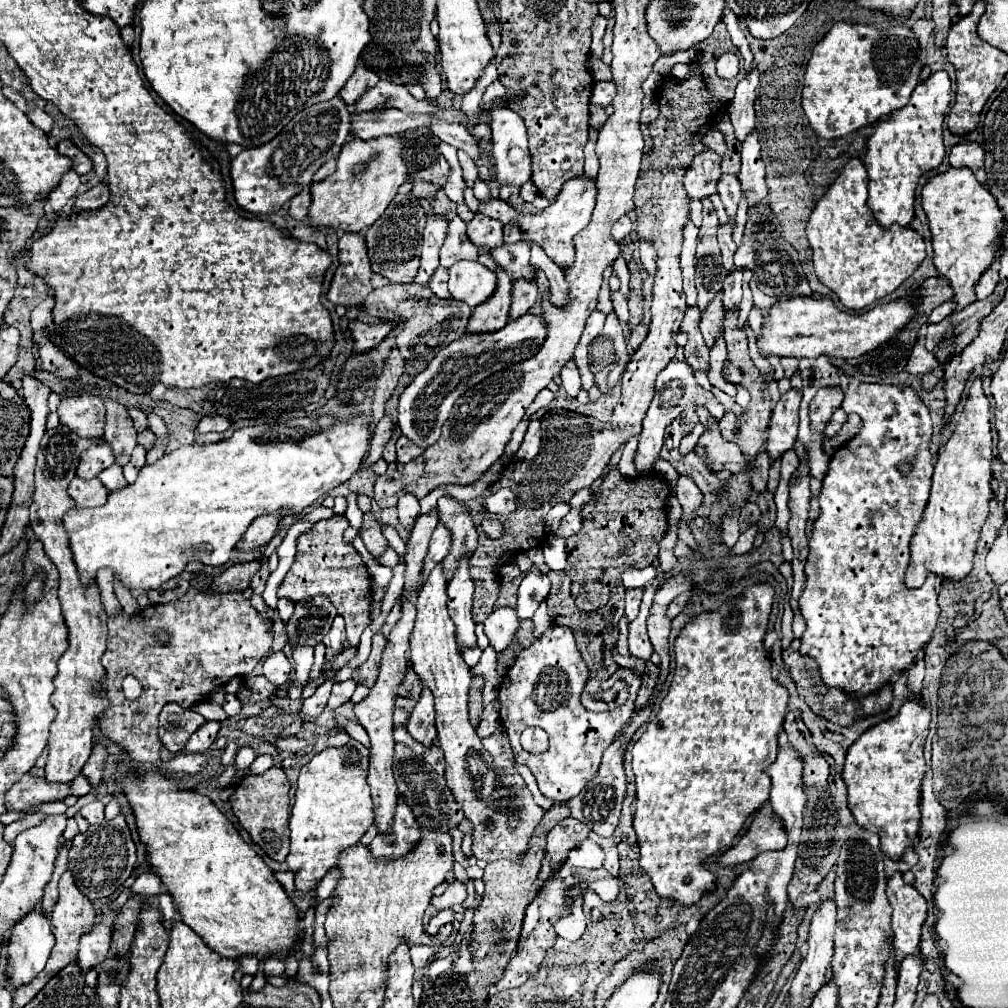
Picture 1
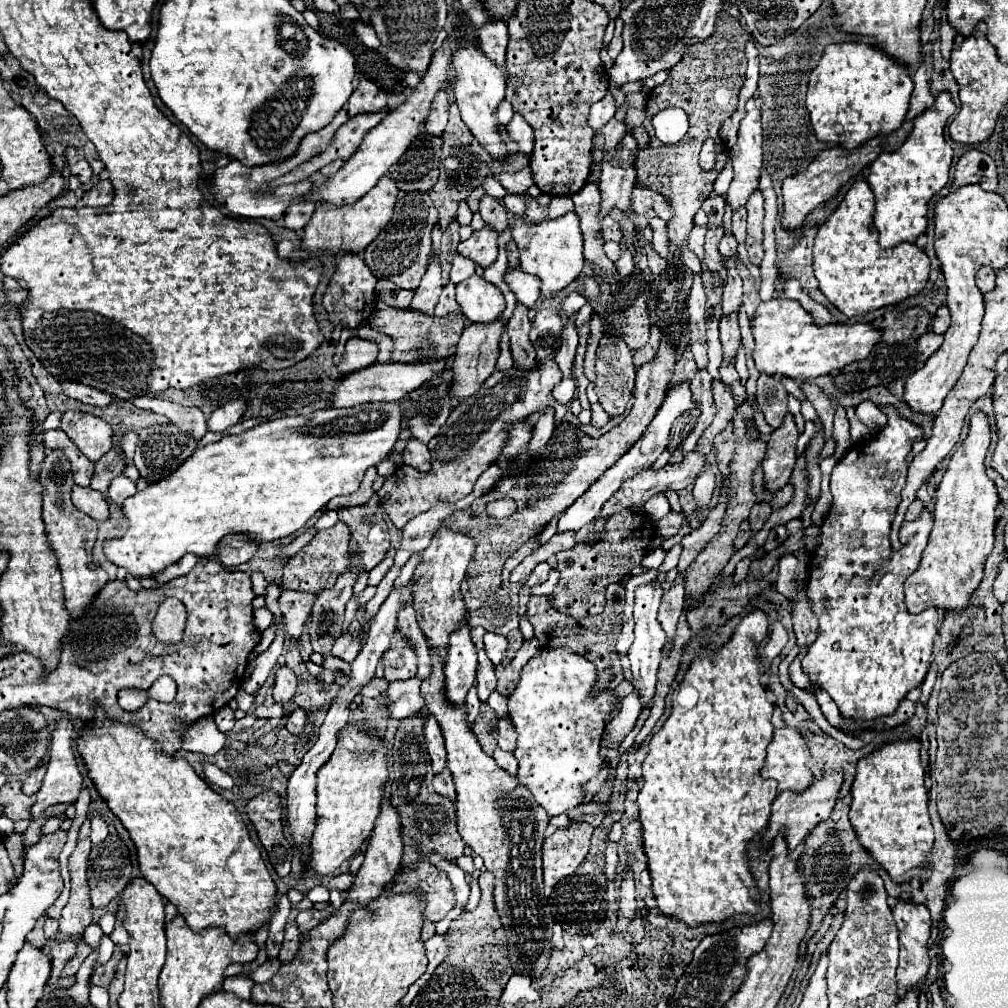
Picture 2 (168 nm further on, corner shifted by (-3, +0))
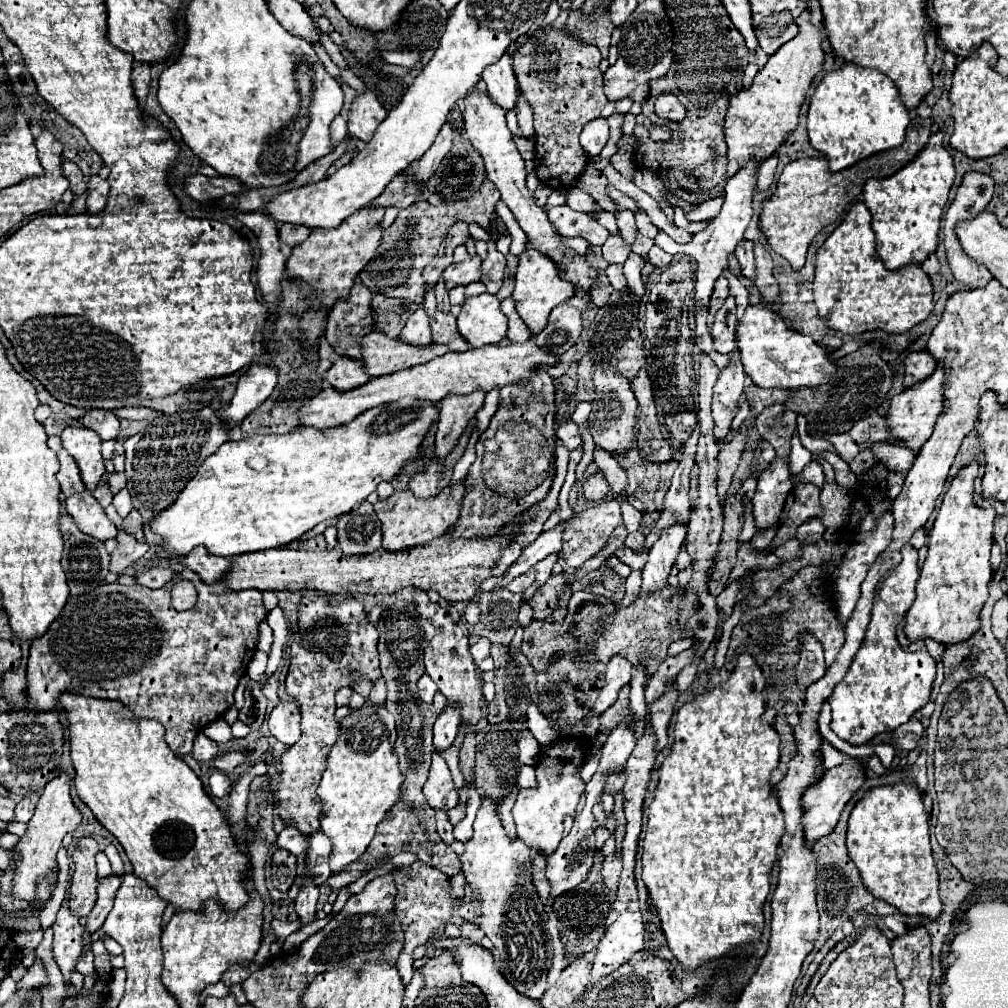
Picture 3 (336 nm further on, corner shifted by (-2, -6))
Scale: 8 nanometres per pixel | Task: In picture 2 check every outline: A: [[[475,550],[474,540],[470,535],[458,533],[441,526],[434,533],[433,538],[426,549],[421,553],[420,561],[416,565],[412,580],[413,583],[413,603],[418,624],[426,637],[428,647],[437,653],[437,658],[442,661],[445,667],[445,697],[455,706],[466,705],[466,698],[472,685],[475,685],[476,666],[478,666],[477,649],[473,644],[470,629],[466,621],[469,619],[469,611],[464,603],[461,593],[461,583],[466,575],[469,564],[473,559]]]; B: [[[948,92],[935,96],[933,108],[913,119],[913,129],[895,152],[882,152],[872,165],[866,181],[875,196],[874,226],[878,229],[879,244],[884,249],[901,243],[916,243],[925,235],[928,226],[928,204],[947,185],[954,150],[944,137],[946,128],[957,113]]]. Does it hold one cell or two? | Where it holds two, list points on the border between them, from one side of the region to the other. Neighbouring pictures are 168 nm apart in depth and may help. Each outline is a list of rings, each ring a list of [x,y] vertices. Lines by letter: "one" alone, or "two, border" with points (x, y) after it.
A: two, border (465, 622), (449, 636), (444, 665)
B: one

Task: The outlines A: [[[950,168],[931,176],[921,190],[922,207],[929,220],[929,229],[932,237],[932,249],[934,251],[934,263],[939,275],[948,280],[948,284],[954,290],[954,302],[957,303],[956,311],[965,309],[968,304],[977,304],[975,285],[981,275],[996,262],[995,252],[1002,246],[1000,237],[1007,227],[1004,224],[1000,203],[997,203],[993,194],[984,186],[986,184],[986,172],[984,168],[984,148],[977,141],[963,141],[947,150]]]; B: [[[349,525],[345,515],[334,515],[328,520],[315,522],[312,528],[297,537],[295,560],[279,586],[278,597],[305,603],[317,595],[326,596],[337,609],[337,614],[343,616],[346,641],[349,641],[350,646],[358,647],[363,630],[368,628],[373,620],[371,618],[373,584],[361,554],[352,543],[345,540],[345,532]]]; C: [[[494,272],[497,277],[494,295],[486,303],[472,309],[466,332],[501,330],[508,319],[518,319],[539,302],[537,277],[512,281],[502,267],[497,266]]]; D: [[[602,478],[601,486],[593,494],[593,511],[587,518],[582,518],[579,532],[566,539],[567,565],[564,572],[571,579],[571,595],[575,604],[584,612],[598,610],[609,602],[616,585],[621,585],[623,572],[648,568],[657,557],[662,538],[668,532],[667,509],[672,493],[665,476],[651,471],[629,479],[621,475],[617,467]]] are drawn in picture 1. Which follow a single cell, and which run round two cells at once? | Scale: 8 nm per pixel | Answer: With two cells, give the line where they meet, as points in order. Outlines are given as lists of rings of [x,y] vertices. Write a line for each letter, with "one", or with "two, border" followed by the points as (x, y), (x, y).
A: two, border (951, 167), (967, 167), (974, 177), (983, 184)
B: one
C: two, border (513, 281), (508, 310), (509, 318)
D: one

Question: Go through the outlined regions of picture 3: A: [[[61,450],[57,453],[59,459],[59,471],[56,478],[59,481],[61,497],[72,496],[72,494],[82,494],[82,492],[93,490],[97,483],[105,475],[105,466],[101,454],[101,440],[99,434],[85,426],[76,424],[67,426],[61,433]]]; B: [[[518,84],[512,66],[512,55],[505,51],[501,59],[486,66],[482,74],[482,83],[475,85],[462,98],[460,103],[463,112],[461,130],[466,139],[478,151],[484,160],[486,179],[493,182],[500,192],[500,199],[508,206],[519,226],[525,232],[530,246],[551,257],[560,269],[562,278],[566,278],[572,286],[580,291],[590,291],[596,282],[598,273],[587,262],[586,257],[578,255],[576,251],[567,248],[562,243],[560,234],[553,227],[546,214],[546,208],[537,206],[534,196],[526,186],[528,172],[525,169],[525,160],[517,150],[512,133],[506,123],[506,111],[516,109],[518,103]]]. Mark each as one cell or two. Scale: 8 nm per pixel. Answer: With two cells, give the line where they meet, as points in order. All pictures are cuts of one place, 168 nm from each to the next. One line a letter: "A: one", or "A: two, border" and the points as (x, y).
A: two, border (62, 446), (74, 459), (80, 471), (80, 477), (88, 490)
B: two, border (482, 82), (488, 94), (506, 110)

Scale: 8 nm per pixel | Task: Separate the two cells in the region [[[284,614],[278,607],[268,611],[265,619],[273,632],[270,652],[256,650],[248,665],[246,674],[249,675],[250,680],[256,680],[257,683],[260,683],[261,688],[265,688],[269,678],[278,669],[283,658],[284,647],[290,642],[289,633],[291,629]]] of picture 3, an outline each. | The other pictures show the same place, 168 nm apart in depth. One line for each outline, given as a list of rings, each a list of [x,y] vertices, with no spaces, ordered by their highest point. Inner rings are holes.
[[[276,607],[273,610],[269,610],[265,618],[273,632],[273,642],[268,654],[264,680],[260,683],[261,688],[265,688],[269,678],[271,678],[278,669],[283,658],[284,647],[290,642],[289,633],[291,629],[284,614],[281,609]]]
[[[262,650],[255,651],[255,655],[253,655],[246,672],[246,674],[249,675],[250,680],[256,680],[257,683],[261,683],[264,680],[268,654],[269,653],[267,652],[262,652]]]

